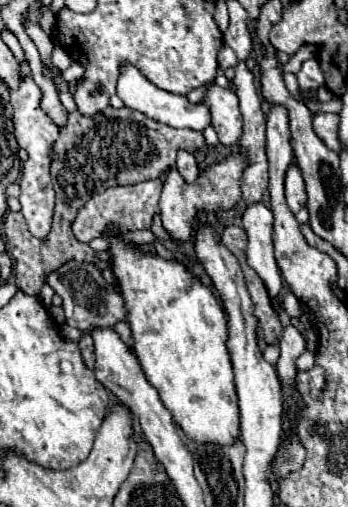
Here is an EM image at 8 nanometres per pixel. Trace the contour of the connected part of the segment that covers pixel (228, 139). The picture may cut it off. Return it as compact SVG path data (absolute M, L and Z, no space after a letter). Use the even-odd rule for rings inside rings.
M217 84L209 86L203 98L203 104L209 108L211 126L215 128L219 142L223 146L231 146L241 138L241 112L237 94L229 88L221 88Z

